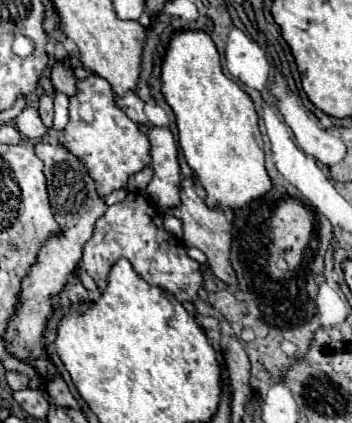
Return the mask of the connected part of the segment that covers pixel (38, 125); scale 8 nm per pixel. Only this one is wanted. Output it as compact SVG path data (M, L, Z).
M26 107L18 117L16 117L16 129L26 135L28 139L40 139L48 133L48 129L42 125L40 115L34 107Z

